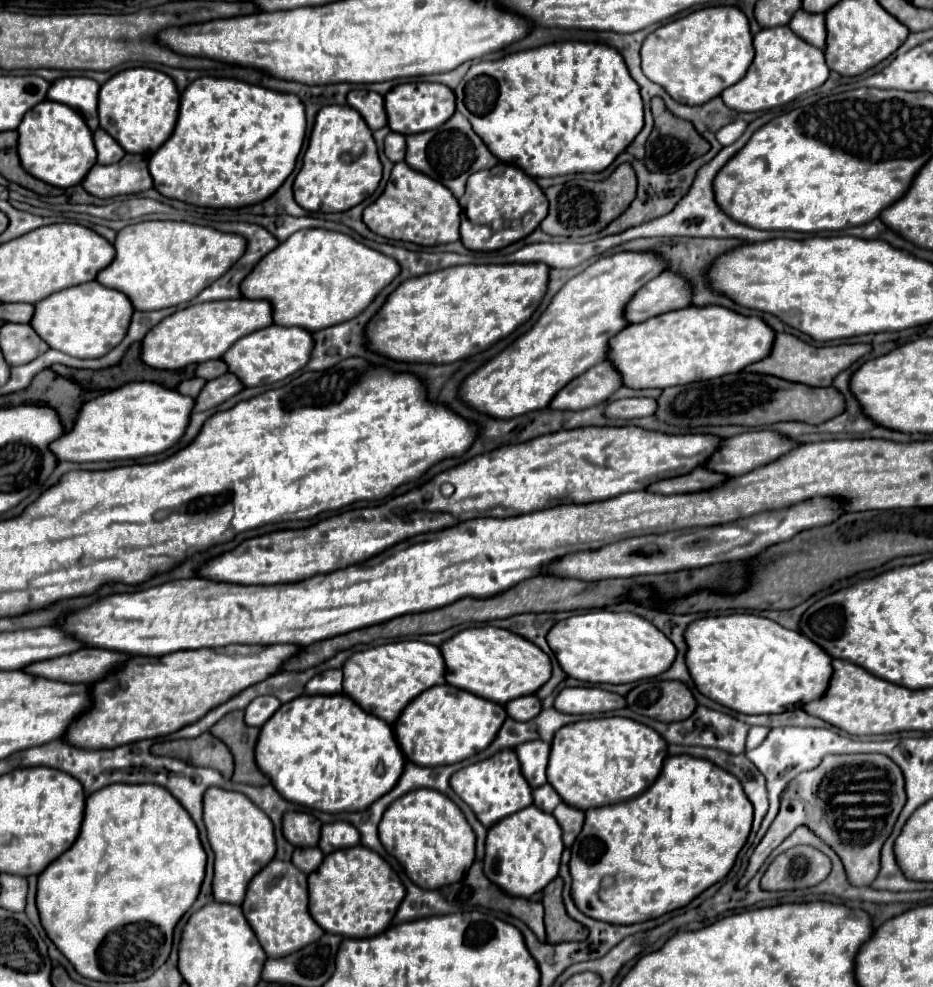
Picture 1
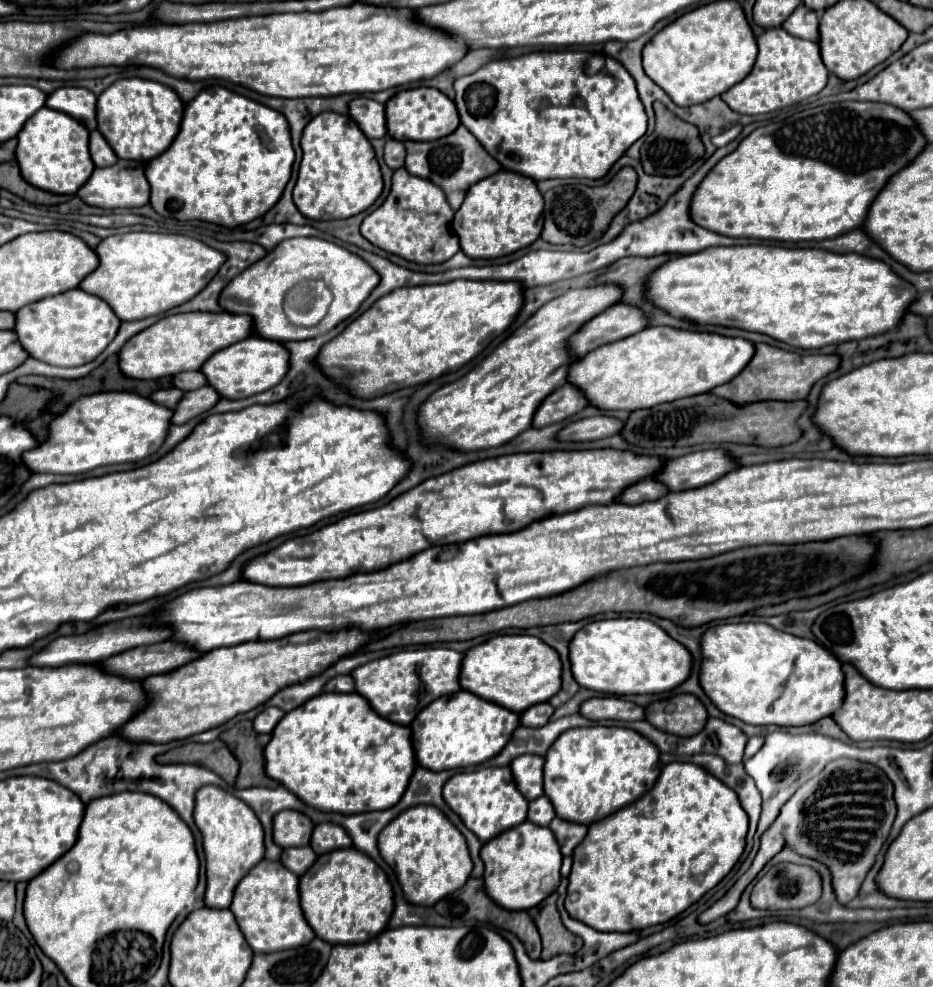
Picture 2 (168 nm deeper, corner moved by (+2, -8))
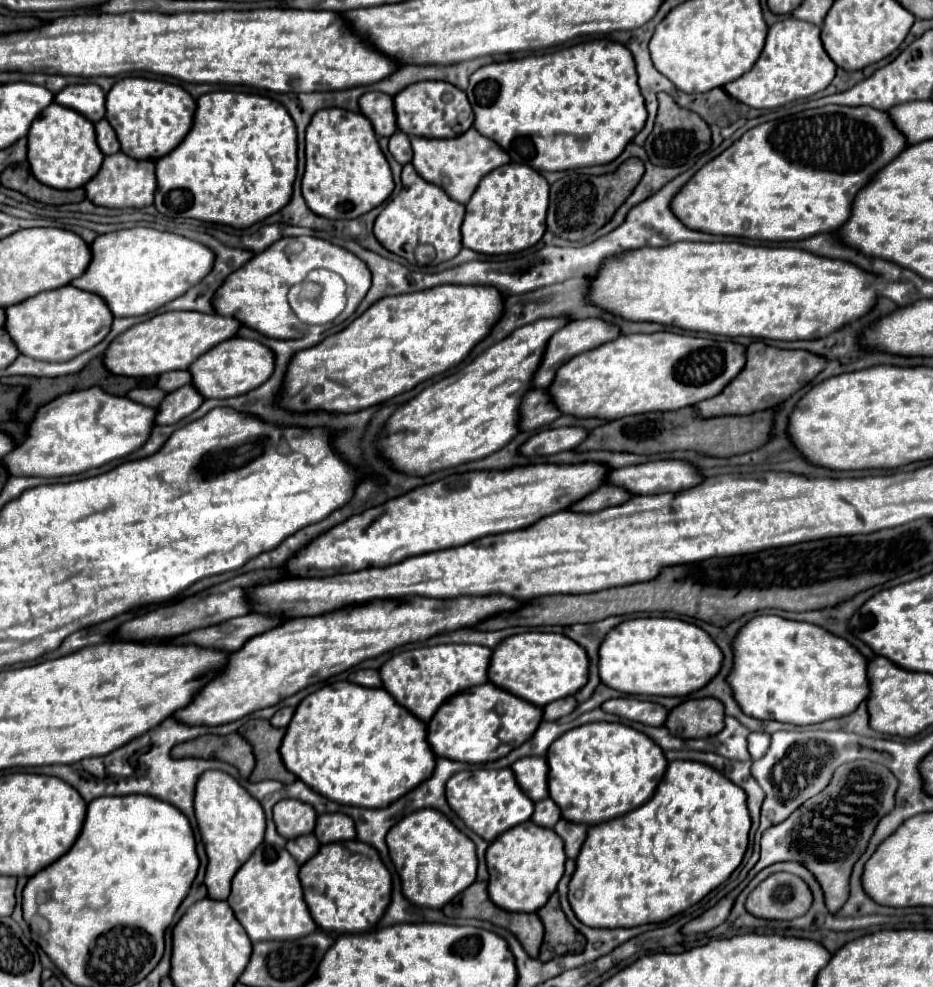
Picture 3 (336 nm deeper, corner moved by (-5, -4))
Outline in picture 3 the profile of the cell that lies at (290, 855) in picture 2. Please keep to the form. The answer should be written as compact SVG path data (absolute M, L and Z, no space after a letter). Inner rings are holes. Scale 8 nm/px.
M297 836L295 840L287 842L287 850L289 854L297 860L297 864L305 864L309 858L313 858L319 850L319 842L315 840L315 836Z

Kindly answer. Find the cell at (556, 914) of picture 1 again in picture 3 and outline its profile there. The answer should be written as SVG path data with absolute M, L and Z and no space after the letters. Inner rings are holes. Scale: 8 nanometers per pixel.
M555 894L543 908L537 910L537 914L545 926L545 940L539 960L553 960L555 956L583 952L585 938L571 926L571 922L559 908L559 900Z

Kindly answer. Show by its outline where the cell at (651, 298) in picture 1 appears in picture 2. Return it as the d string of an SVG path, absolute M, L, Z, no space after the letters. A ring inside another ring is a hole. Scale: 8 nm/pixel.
M616 304L592 318L576 336L572 336L572 348L576 356L584 356L598 346L632 336L648 326L648 316L634 304Z

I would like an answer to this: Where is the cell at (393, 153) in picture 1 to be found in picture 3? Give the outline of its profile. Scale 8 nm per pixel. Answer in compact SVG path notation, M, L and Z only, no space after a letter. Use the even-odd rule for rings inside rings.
M397 130L397 132L389 138L389 152L393 154L393 158L395 158L399 164L411 162L413 150L411 150L411 144L409 144L409 136Z

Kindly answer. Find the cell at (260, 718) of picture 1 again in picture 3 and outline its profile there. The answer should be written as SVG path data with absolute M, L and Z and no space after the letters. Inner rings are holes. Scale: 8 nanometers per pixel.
M289 706L279 708L279 710L275 712L275 716L271 718L271 724L273 724L275 728L285 728L285 726L291 722L291 716L293 716L293 708L289 708Z

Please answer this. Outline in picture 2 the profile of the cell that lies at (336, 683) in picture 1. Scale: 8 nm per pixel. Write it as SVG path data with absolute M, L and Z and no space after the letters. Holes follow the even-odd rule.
M336 676L326 682L324 692L354 692L354 680L352 676Z

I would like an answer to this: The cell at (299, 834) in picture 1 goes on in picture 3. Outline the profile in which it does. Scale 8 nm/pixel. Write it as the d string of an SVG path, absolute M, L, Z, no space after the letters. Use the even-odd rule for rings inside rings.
M281 800L273 808L273 820L277 826L277 832L291 840L297 836L311 834L315 828L317 814L311 808L311 804L303 804L301 800Z

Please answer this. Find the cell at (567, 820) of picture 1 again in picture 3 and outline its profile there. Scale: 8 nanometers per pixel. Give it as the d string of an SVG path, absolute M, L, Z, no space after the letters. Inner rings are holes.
M559 820L559 824L555 824L553 830L561 836L561 840L565 844L567 858L577 858L577 854L581 850L581 844L585 842L585 836L587 836L587 826L571 824L567 820Z

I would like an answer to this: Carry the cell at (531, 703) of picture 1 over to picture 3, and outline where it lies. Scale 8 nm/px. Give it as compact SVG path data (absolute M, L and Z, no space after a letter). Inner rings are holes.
M573 696L555 700L543 708L543 720L559 720L561 716L571 714L577 708L577 700Z

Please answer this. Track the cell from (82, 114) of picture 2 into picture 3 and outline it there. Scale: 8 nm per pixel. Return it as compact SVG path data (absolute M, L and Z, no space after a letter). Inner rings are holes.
M73 84L55 94L55 102L81 112L91 122L105 116L105 92L97 84Z

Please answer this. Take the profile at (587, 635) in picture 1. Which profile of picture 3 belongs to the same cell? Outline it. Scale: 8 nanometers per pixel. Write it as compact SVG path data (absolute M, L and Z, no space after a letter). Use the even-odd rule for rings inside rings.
M679 618L627 620L613 628L599 648L601 680L609 688L635 696L689 696L715 678L719 664L723 652L715 640L703 628Z

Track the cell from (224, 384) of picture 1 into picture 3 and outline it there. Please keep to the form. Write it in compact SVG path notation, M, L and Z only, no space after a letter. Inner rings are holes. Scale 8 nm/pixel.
M181 386L163 398L159 404L159 416L155 416L155 424L175 424L181 418L195 412L203 402L203 396L193 386Z

